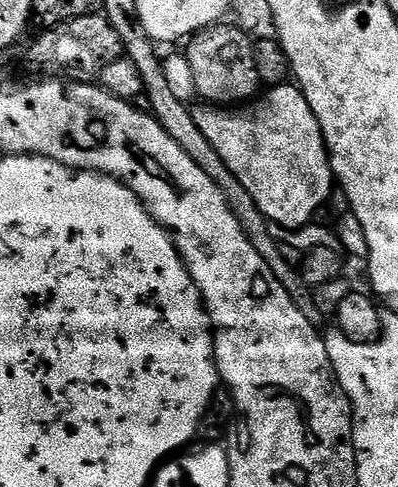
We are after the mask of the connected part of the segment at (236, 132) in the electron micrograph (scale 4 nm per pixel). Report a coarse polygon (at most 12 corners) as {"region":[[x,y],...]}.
{"region":[[302,89],[191,114],[268,222],[312,224],[331,185]]}

